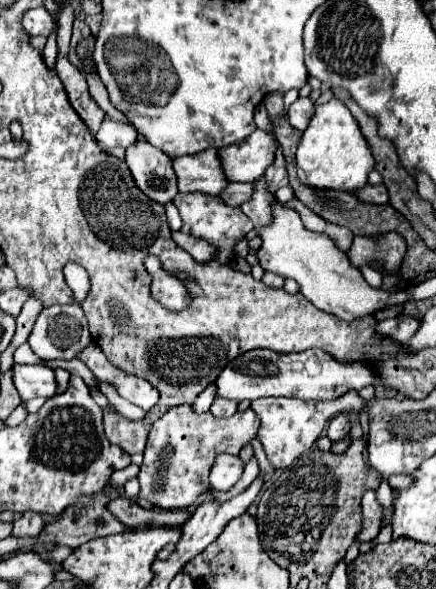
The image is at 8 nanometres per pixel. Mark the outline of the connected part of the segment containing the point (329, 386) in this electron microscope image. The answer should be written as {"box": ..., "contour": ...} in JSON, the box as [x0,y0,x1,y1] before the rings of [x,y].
{"box":[217,349,377,401],"contour":[[[253,349],[233,359],[217,377],[217,397],[233,401],[255,401],[259,397],[297,397],[297,399],[335,399],[349,389],[363,389],[377,383],[373,367],[363,363],[339,363],[321,349],[301,353],[277,353],[269,349]]]}

